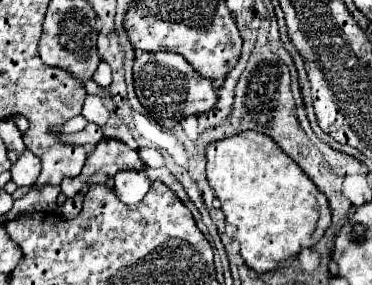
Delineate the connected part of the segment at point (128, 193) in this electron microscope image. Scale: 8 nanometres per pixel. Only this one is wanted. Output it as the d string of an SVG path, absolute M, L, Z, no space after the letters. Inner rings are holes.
M120 170L114 180L118 180L116 194L124 204L138 204L150 188L150 180L144 170Z

